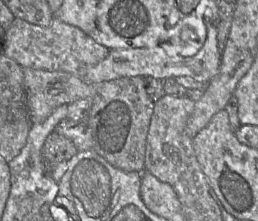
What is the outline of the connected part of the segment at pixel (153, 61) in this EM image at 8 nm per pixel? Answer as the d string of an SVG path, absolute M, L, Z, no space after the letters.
M208 25L207 29L203 45L196 35L192 34L191 39L186 35L186 31L183 31L180 38L161 43L163 49L161 52L157 52L156 49L112 49L103 61L85 74L84 80L95 84L122 77L154 77L165 80L186 76L201 83L209 83L219 72L221 53L218 48L217 28L215 25Z

